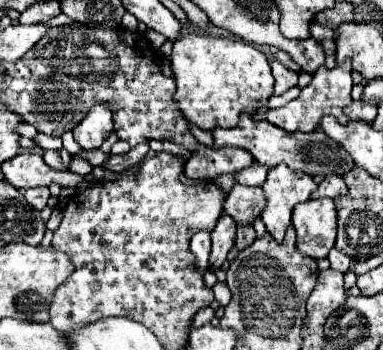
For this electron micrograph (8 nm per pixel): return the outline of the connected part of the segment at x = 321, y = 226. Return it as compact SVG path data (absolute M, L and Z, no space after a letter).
M306 200L294 208L292 224L298 232L296 246L304 256L326 258L336 240L336 208L334 200Z

